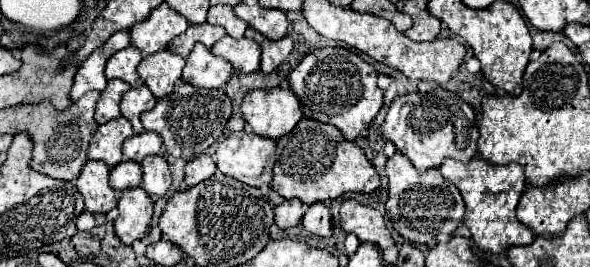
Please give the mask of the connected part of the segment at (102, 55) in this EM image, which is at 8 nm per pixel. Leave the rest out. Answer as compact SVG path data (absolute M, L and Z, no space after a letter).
M120 30L120 34L114 34L108 42L104 42L104 46L100 46L100 50L94 50L80 64L76 78L74 78L74 86L72 86L72 100L78 100L80 96L84 96L90 90L106 88L108 78L104 76L104 66L114 52L118 52L130 44L128 34L130 34L130 30Z

